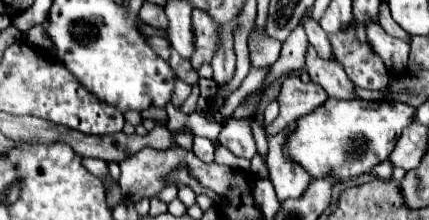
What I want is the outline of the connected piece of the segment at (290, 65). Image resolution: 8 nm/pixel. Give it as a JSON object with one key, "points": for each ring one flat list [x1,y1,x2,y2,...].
{"points":[[298,23,298,27,290,33,290,37,282,43,282,51,278,61,272,65,270,77,266,81,272,83,276,77,288,73,288,71,296,71,304,65,304,57,306,57,306,49,308,49,308,37,304,33,304,25]]}

